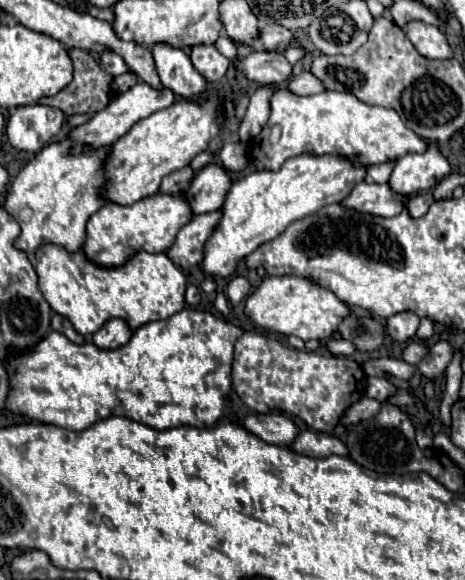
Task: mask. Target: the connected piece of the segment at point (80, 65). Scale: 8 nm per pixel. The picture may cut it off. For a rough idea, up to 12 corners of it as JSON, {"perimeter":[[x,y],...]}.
{"perimeter":[[72,49],[72,83],[40,103],[68,117],[94,113],[110,99],[112,75]]}

